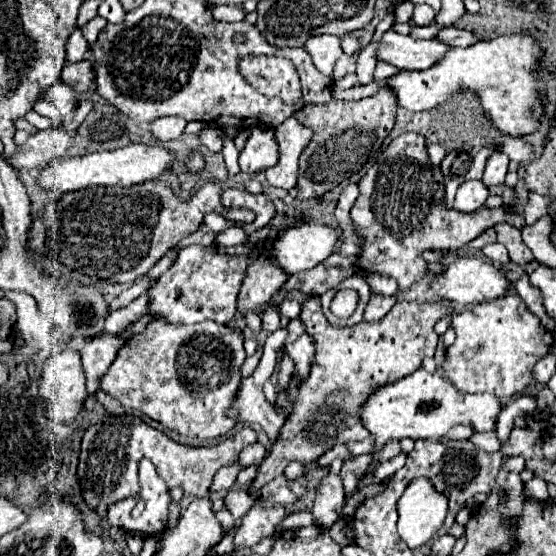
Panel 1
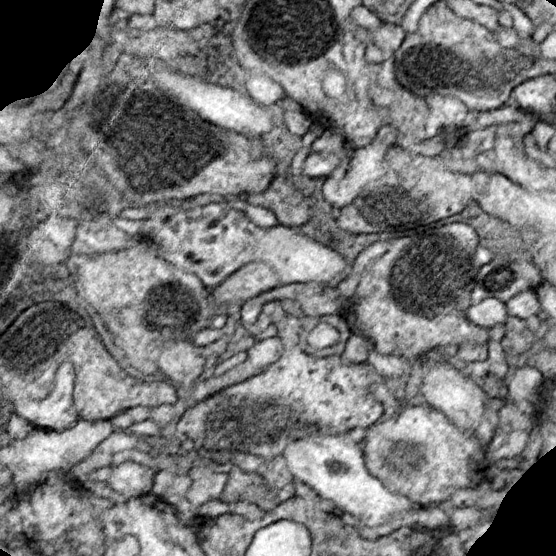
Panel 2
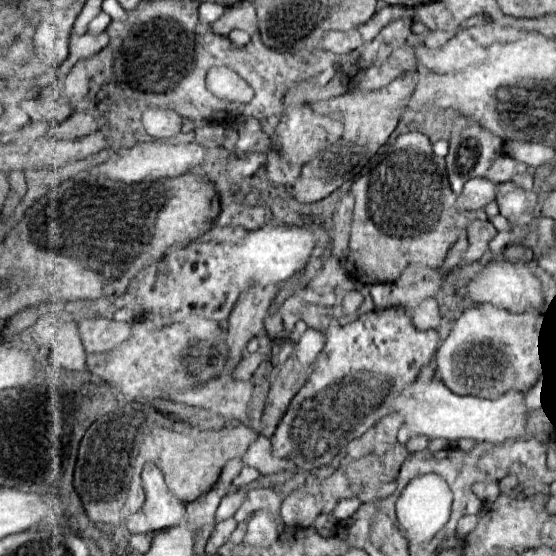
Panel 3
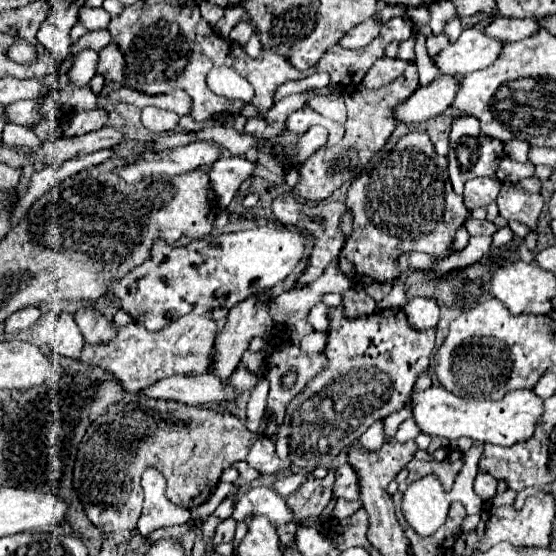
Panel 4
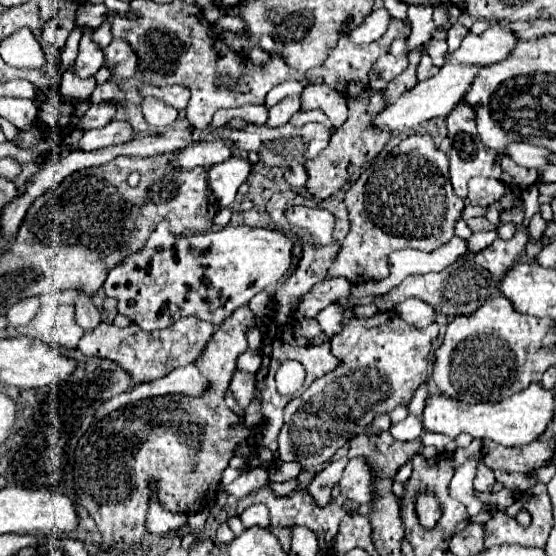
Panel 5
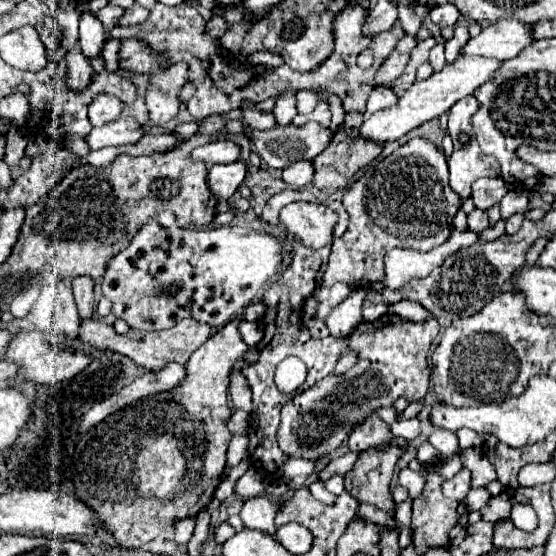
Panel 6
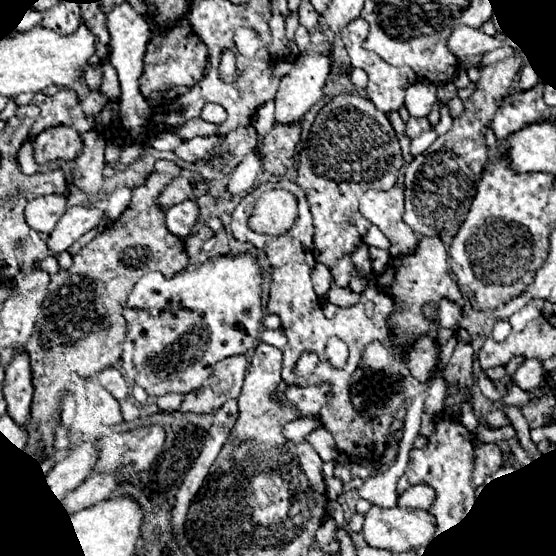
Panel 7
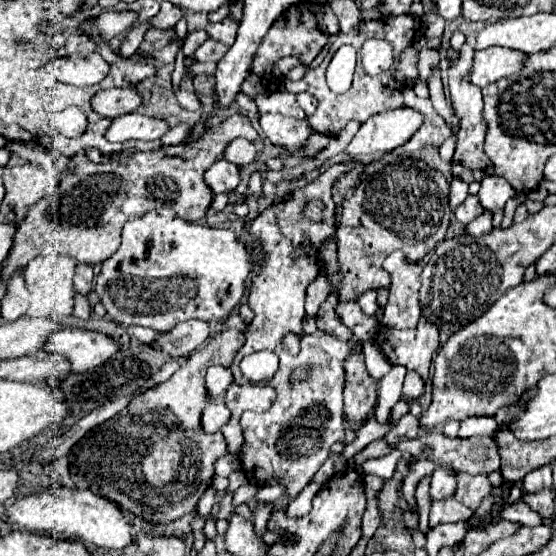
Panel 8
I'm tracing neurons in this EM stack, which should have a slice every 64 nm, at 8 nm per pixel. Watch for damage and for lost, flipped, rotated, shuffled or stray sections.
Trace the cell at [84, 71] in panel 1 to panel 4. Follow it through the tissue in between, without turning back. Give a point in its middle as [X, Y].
[112, 63]

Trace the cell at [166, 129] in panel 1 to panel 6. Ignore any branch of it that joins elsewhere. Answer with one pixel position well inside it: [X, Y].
[162, 99]

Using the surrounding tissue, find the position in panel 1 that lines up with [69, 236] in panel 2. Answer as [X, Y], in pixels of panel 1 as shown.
[79, 355]

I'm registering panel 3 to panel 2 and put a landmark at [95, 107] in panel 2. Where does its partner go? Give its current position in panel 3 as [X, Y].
[32, 232]

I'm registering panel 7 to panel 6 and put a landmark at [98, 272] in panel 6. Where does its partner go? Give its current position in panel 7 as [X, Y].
[119, 363]

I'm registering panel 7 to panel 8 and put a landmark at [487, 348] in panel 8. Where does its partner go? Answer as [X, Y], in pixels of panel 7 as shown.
[494, 234]

